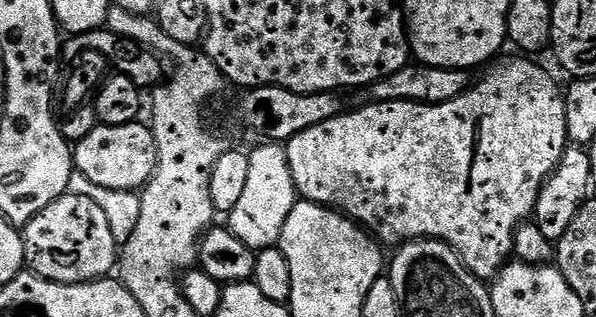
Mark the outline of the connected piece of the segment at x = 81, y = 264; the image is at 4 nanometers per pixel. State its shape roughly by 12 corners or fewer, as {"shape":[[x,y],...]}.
{"shape":[[57,198],[21,235],[26,267],[84,284],[116,271],[101,206]]}

